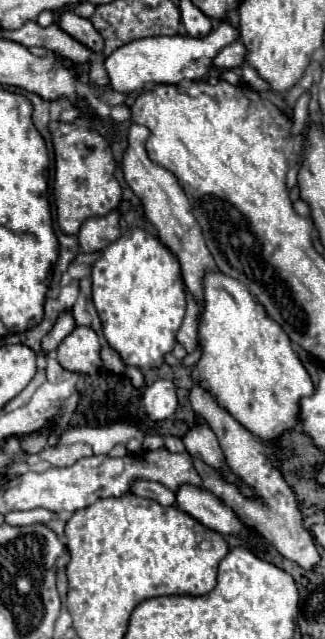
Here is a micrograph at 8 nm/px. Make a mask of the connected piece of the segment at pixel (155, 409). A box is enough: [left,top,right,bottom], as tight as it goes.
[143,380,177,420]

